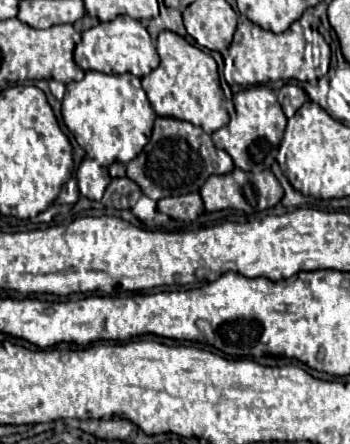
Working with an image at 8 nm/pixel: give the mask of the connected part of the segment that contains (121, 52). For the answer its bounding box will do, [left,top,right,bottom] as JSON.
[75,16,159,76]

